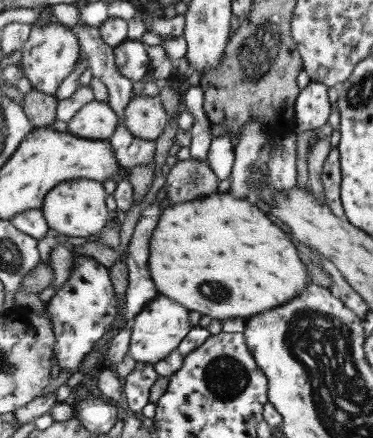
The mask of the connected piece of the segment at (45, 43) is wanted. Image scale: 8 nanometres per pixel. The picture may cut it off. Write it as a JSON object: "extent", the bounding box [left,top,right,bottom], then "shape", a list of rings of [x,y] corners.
{"extent":[21,21,78,95],"shape":[[[54,21],[53,24],[43,24],[43,26],[35,22],[31,38],[27,40],[22,52],[21,67],[25,70],[27,78],[31,80],[32,87],[49,95],[55,95],[61,82],[73,72],[78,62],[77,34],[73,27],[61,22]]]}

